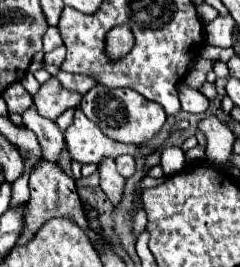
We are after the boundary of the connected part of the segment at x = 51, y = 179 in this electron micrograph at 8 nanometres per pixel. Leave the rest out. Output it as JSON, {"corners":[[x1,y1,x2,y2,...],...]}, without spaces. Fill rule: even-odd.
{"corners":[[40,159,36,169,30,173,30,201,28,201,28,213,26,213,26,231,20,237,20,245,28,239,32,239,32,235,36,233,36,229,40,229,40,225,44,225,44,221,52,219,52,217,68,217,72,221,76,221,80,225,80,229,90,237,92,245,96,245,96,241,100,241,100,237,92,231,84,205,80,203,80,197,76,193,76,185,74,179,70,175,64,173,64,169,60,167,60,163,48,161,48,159]]}

